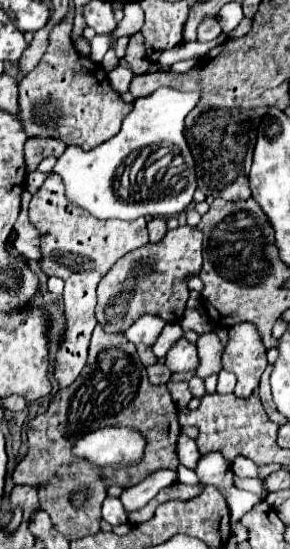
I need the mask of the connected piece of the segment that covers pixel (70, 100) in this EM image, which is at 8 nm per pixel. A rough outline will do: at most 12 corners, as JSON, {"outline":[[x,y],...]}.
{"outline":[[50,31],[20,79],[28,137],[92,149],[120,131],[132,103],[100,63]]}

